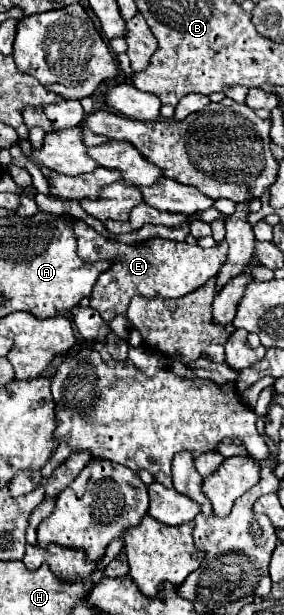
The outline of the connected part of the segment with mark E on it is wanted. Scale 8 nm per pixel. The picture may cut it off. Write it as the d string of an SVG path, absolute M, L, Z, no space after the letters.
M74 221L74 233L78 239L78 255L84 261L94 263L100 259L114 257L114 265L98 277L98 283L94 285L90 297L90 307L94 307L104 321L112 321L116 315L126 315L128 303L134 295L142 295L148 299L154 295L160 295L164 299L178 299L196 291L220 271L228 253L226 241L216 243L212 249L202 249L198 245L178 241L166 241L160 237L146 241L142 245L120 245L104 239L84 221Z

